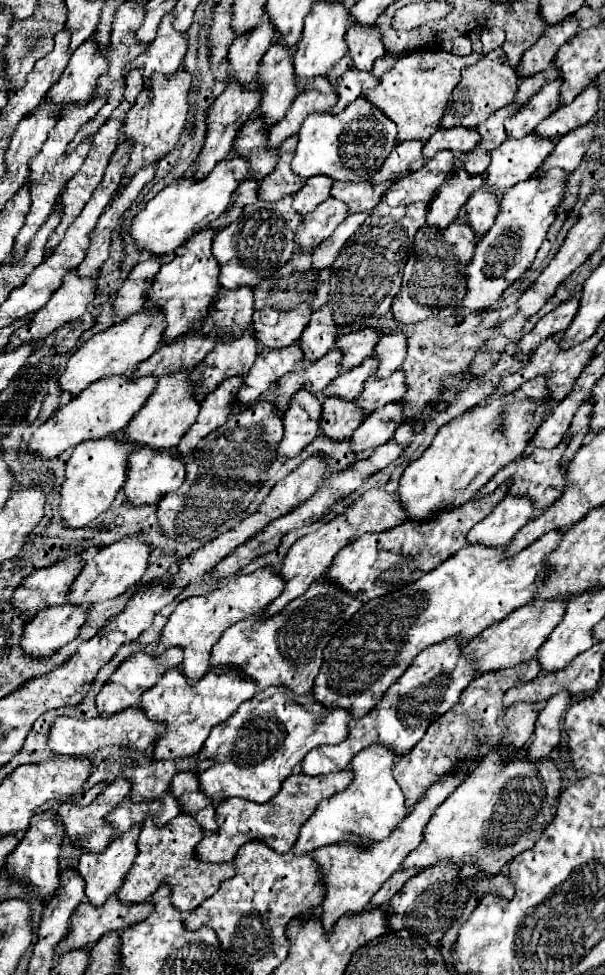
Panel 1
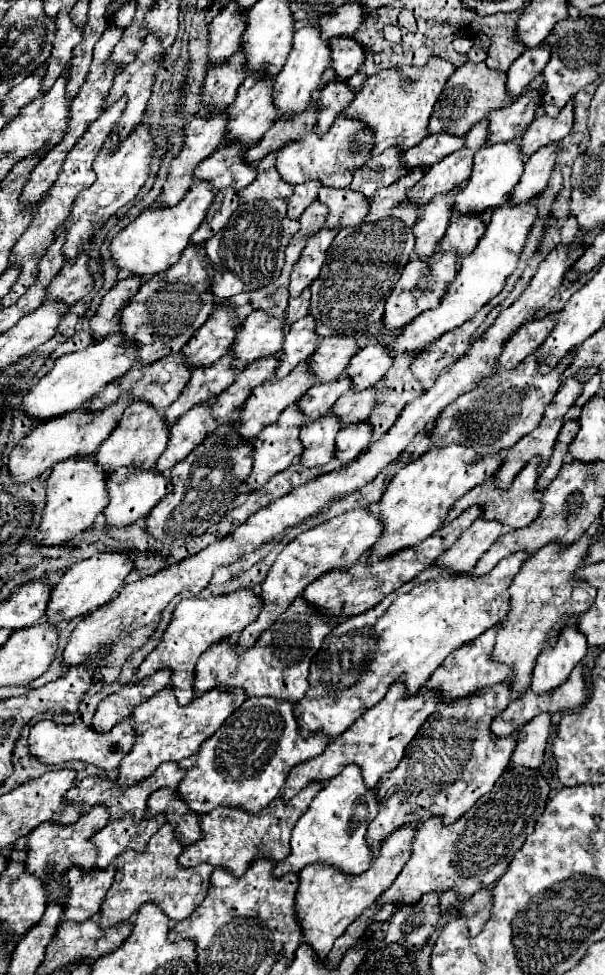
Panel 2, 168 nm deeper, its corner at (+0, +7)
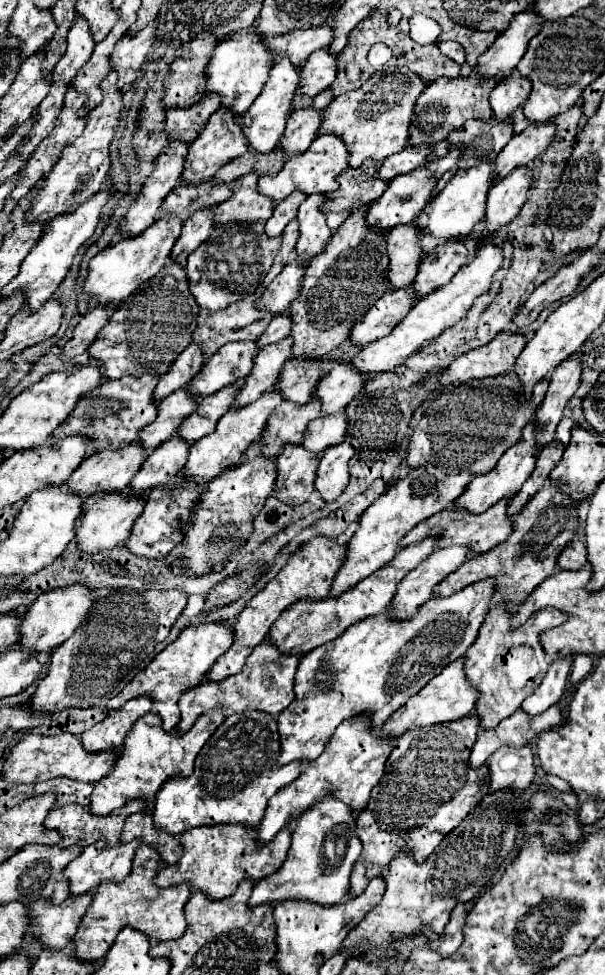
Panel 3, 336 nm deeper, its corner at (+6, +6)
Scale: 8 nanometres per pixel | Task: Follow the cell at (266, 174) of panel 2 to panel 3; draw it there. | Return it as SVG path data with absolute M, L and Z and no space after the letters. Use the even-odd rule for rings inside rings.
M254 172L230 182L232 196L214 208L214 224L226 222L266 222L272 216L274 202L258 194L258 176Z

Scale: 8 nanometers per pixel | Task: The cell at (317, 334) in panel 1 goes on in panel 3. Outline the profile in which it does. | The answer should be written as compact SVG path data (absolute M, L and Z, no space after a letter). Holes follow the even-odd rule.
M282 338L276 344L264 346L256 354L252 374L240 386L240 394L234 398L234 404L230 406L230 410L240 410L242 406L254 402L258 396L262 396L264 392L270 392L272 386L276 384L276 378L282 370L282 364L290 358L290 354L292 354L292 340L290 338Z

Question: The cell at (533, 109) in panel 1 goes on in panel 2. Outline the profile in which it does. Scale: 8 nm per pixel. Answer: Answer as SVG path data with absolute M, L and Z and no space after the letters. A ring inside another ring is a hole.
M528 89L518 99L514 99L508 107L492 111L488 115L488 123L490 123L488 143L520 139L528 129L528 125L534 121L536 109L542 105L542 95L544 93Z

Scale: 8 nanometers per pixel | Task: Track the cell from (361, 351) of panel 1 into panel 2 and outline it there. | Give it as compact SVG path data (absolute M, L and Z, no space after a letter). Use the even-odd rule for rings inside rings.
M336 335L336 337L324 337L316 349L316 353L310 357L314 375L324 381L336 381L344 375L348 361L360 351L356 337L350 335Z

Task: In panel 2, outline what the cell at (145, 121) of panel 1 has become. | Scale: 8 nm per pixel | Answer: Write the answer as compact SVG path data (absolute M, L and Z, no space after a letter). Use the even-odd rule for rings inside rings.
M146 123L136 125L134 131L124 139L120 139L118 131L110 133L108 141L100 149L100 153L92 165L94 173L96 173L94 185L80 193L80 197L76 199L76 205L72 207L72 215L60 227L60 231L66 231L66 243L64 243L62 251L68 261L74 261L78 257L80 247L88 241L88 237L94 231L98 231L108 221L108 217L112 217L122 205L126 205L128 201L132 201L136 197L136 193L140 191L140 187L146 183L146 179L150 175L154 151L156 151L156 143L152 137L152 127Z

